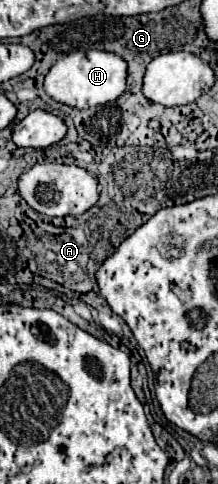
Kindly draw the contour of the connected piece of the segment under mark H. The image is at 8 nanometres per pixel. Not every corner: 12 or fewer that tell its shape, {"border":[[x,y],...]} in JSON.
{"border":[[74,51],[46,75],[46,93],[76,109],[116,101],[128,65]]}

